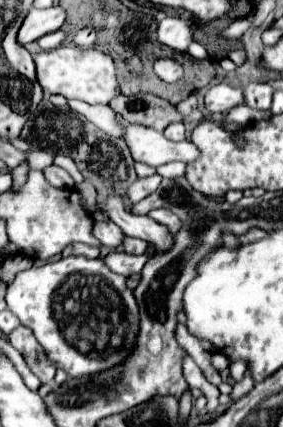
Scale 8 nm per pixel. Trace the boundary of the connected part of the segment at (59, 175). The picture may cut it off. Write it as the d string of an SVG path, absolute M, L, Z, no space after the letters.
M49 166L49 168L45 170L45 176L49 178L49 182L51 182L53 186L59 186L59 188L63 188L63 186L73 186L71 176L69 176L65 170L57 170L55 166Z

